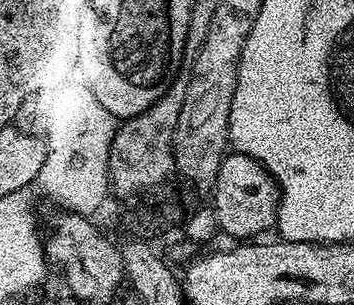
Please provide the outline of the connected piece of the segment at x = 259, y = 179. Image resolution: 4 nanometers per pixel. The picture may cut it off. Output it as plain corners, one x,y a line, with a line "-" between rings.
228,153
213,184
215,191
215,219
218,230
224,235
232,235
235,241
251,241
262,231
276,226
279,217
279,185
274,176
266,171
262,163
250,159
248,155

